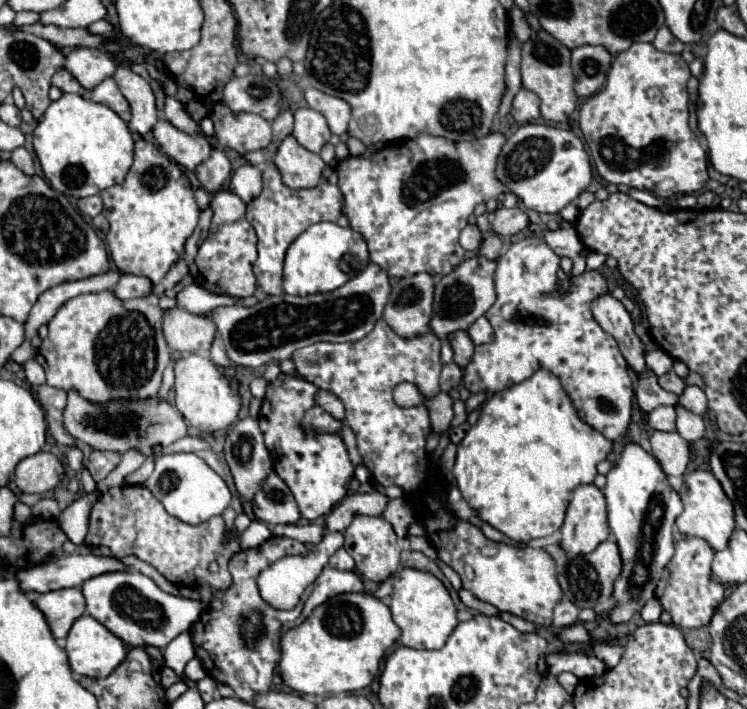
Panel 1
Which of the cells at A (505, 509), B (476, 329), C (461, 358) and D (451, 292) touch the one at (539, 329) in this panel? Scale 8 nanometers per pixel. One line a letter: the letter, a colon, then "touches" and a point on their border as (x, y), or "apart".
A: touches (566, 395)
B: touches (492, 329)
C: touches (471, 357)
D: touches (494, 288)

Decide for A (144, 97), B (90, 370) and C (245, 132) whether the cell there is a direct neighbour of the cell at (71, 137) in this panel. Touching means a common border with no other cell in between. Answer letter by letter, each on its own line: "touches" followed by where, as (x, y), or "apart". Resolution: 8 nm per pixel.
A: touches (129, 129)
B: apart
C: apart

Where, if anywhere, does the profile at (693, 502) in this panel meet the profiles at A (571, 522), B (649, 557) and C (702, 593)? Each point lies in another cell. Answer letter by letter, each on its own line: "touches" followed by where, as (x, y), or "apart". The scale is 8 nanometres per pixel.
A: apart
B: touches (680, 512)
C: touches (702, 539)

